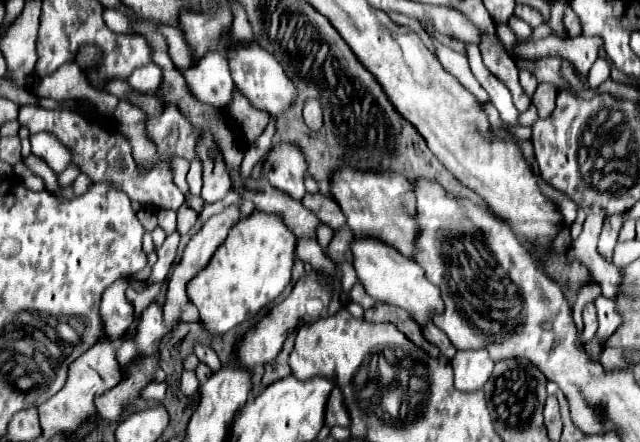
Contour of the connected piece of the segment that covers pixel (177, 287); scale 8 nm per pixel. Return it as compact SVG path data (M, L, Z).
M230 204L228 208L224 208L220 214L214 214L212 218L208 218L204 222L204 226L200 228L200 232L188 242L184 254L182 254L182 260L180 264L174 268L172 272L172 278L170 278L170 284L168 284L168 296L166 296L166 304L164 304L164 324L174 330L178 324L180 324L180 308L188 302L188 296L186 296L186 284L198 274L198 270L202 270L206 266L206 262L212 258L212 254L216 252L216 248L224 242L226 234L230 232L230 228L240 220L240 204Z

